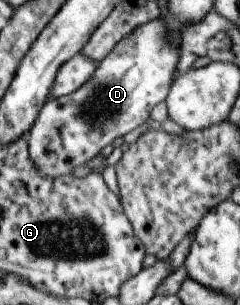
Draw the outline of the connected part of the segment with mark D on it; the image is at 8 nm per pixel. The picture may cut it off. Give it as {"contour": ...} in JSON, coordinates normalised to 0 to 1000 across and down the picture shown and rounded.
{"contour":[[[671,52],[567,85],[529,118],[488,134],[438,190],[396,210],[396,230],[363,269],[296,308],[213,321],[171,344],[117,426],[121,459],[108,466],[133,544],[213,584],[279,570],[313,544],[421,505],[421,492],[479,452],[504,452],[596,407],[621,387],[638,348],[679,334],[696,315],[746,193],[746,144],[700,121],[700,98]]]}

